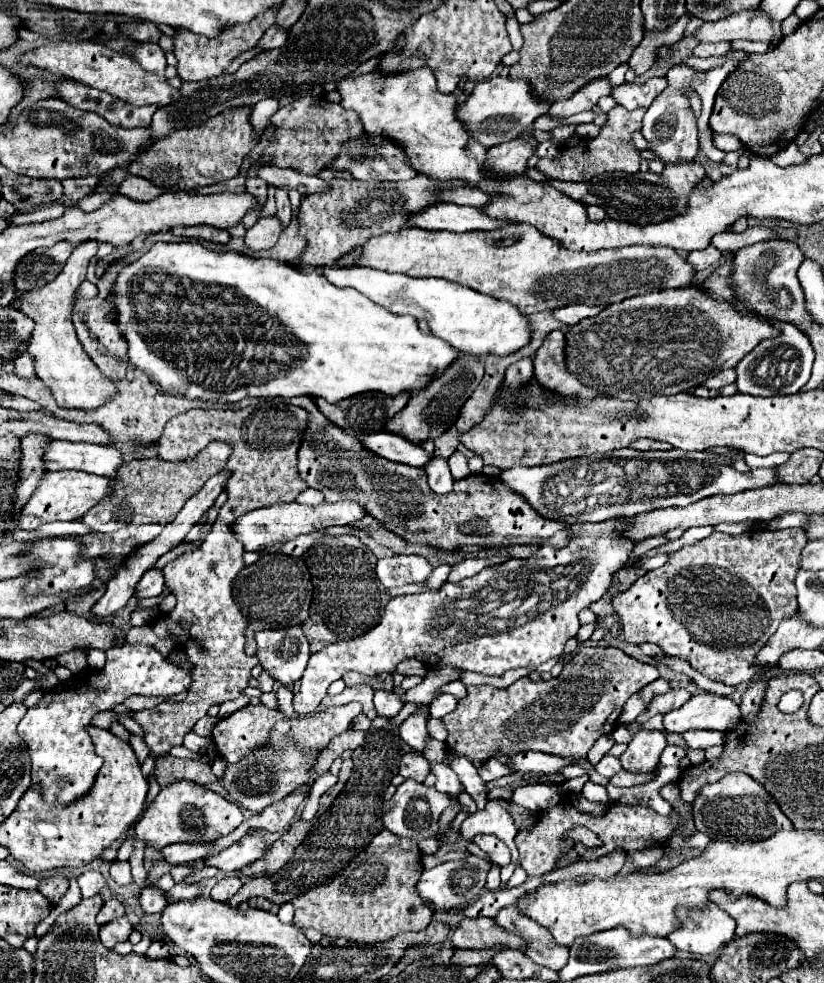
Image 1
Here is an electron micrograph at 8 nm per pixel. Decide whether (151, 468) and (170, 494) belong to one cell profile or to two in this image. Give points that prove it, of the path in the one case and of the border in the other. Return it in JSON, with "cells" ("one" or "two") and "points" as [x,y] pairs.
{"cells":"one","points":[[169,482]]}

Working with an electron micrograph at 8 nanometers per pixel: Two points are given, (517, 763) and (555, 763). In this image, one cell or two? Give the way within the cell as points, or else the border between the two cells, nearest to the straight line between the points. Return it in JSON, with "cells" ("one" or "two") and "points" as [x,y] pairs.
{"cells":"one","points":[[536,763]]}

